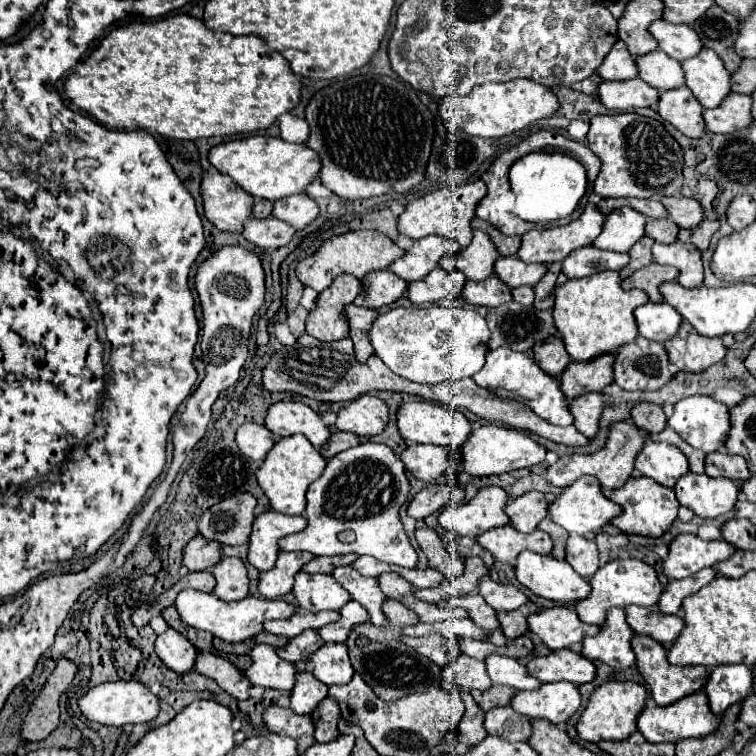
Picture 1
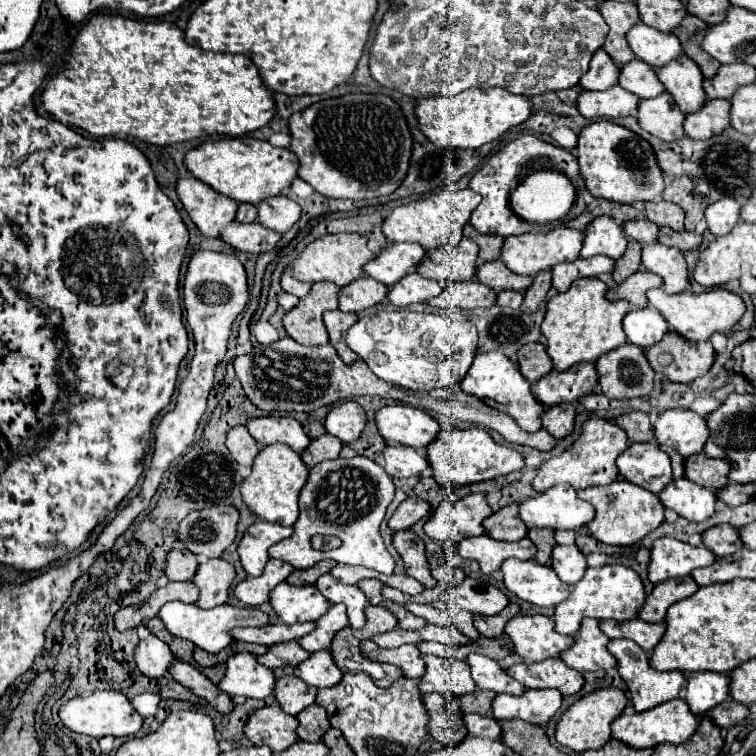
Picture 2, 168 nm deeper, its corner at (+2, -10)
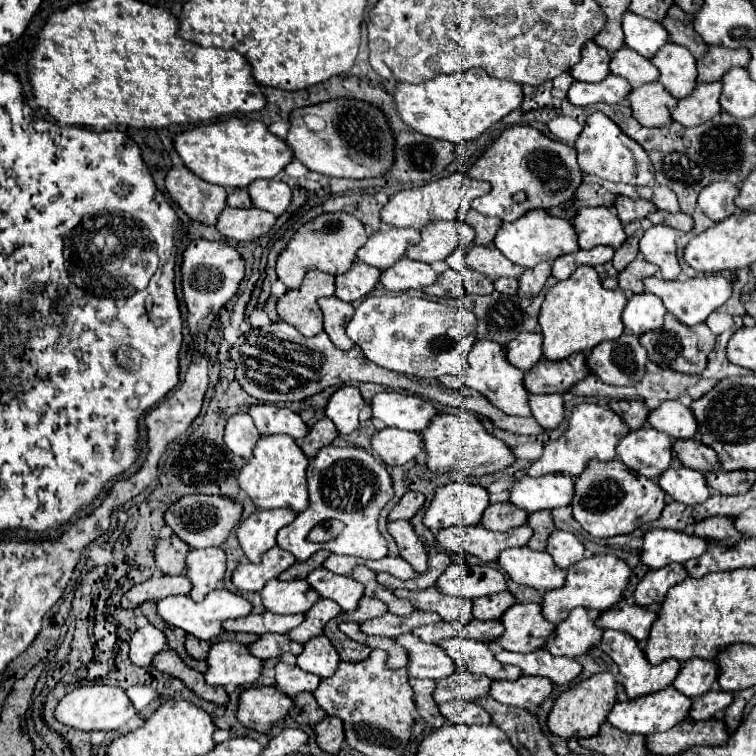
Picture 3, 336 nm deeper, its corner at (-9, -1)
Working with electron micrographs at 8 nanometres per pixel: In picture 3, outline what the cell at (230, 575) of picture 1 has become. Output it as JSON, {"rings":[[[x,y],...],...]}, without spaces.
{"rings":[[[202,548],[190,550],[186,558],[188,572],[192,580],[192,600],[202,602],[212,590],[222,588],[226,574],[226,552],[222,548]]]}

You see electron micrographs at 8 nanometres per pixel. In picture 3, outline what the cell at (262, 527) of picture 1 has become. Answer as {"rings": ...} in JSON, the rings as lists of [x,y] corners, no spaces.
{"rings":[[[288,508],[280,510],[256,510],[238,528],[240,546],[250,562],[260,562],[262,554],[276,546],[276,534],[296,518],[296,512]]]}

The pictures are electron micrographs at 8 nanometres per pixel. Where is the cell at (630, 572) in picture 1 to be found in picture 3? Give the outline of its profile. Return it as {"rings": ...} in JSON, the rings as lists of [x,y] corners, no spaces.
{"rings":[[[616,556],[584,558],[582,562],[578,562],[576,566],[566,570],[566,584],[560,590],[552,590],[552,592],[544,594],[544,602],[542,602],[544,616],[552,624],[560,624],[578,606],[598,610],[598,612],[606,612],[624,598],[622,594],[624,594],[628,582],[630,582],[632,574],[634,574],[632,568],[624,560],[620,560]]]}

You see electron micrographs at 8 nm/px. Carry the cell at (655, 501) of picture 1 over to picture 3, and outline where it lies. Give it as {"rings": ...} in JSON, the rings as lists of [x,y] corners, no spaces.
{"rings":[[[620,460],[592,462],[588,470],[576,478],[576,498],[572,500],[574,518],[582,528],[598,538],[632,534],[638,526],[660,518],[664,510],[664,490],[634,470],[628,470]]]}

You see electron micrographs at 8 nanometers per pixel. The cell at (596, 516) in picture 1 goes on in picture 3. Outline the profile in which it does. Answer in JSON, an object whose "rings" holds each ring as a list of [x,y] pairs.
{"rings":[[[546,474],[540,478],[524,476],[510,490],[510,502],[528,512],[570,506],[574,500],[574,478],[566,474]]]}

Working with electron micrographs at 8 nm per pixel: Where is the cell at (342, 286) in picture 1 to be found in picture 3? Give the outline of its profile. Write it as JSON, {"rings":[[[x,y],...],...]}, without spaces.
{"rings":[[[310,270],[300,288],[288,290],[278,300],[278,316],[292,324],[304,336],[316,336],[324,330],[324,314],[318,306],[318,298],[336,294],[336,278],[320,270]]]}

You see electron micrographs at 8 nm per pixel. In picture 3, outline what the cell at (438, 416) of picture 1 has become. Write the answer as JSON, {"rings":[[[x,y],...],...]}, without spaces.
{"rings":[[[380,392],[372,398],[372,416],[392,428],[420,434],[436,414],[436,408],[416,394]]]}

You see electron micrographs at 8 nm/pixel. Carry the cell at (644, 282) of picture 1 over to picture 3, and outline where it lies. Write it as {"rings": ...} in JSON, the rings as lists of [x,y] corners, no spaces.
{"rings":[[[636,258],[634,262],[630,262],[626,266],[626,270],[622,270],[618,274],[618,288],[622,290],[628,290],[632,294],[642,294],[646,288],[644,288],[644,278],[648,276],[654,276],[660,268],[646,262],[644,258]]]}

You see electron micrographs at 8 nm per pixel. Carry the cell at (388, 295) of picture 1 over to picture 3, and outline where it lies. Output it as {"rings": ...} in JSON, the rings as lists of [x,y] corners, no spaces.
{"rings":[[[356,262],[350,274],[336,276],[336,296],[344,302],[356,302],[376,288],[376,284],[380,282],[380,274],[382,272],[378,268]]]}

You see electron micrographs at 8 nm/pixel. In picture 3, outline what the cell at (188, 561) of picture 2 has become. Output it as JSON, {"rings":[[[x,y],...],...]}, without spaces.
{"rings":[[[178,536],[162,538],[156,546],[156,564],[164,574],[184,574],[190,546]]]}

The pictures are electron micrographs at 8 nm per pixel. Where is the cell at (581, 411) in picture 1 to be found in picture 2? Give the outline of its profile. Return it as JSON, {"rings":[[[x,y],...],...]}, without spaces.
{"rings":[[[559,403],[543,411],[541,423],[543,429],[549,431],[555,439],[563,439],[573,431],[573,421],[575,421],[575,409],[569,403]]]}

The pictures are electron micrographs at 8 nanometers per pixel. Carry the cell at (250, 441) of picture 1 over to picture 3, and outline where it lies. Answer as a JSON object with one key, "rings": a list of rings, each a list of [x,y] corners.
{"rings":[[[234,414],[232,418],[228,418],[224,442],[234,454],[242,456],[244,460],[250,460],[258,440],[260,440],[260,432],[256,430],[250,414]]]}

